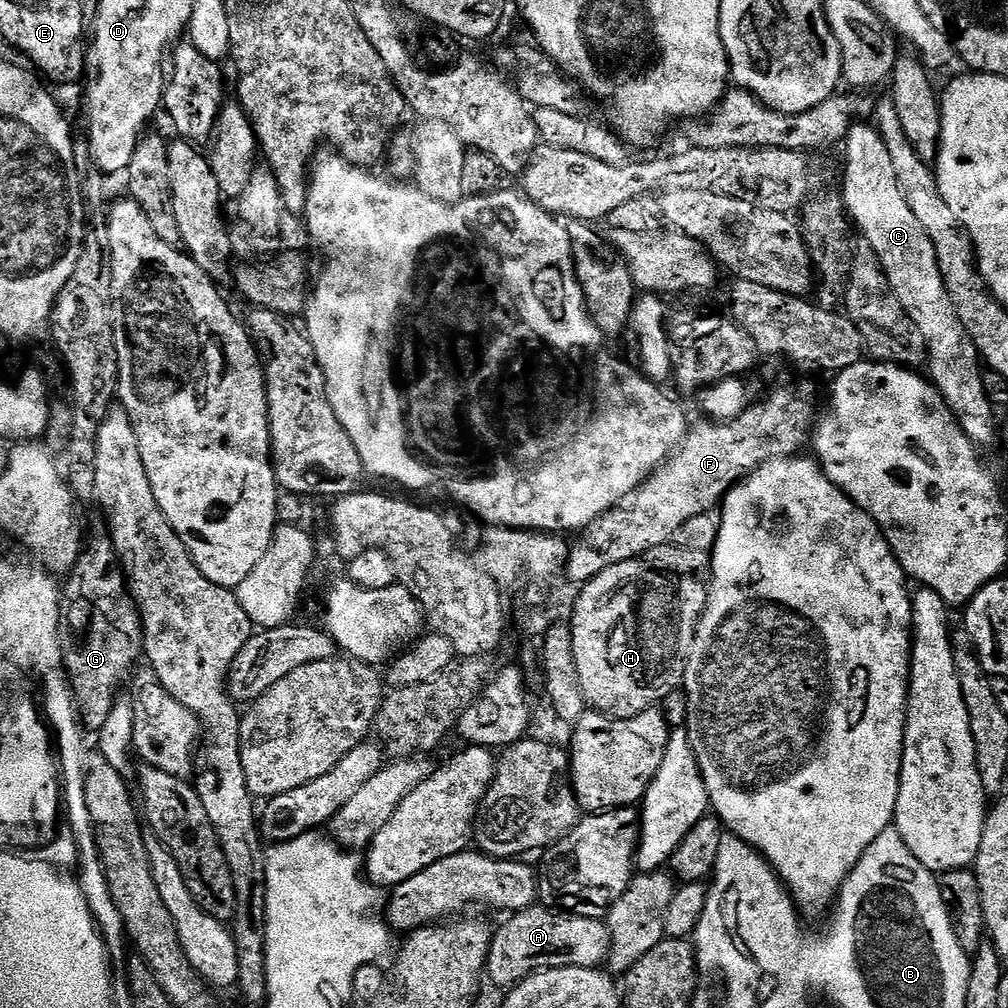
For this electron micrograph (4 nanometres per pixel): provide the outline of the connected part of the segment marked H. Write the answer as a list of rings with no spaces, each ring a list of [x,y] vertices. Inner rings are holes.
[[[669,542],[602,570],[581,587],[570,623],[574,666],[589,709],[613,720],[634,720],[683,685],[698,622],[708,601],[709,576],[709,553],[682,549]]]

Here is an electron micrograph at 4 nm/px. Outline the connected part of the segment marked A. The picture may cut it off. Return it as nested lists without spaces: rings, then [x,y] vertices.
[[[533,906],[505,920],[508,921],[501,928],[495,929],[486,965],[487,979],[492,979],[501,990],[544,968],[597,968],[608,959],[609,930],[607,923],[597,917],[576,917]]]

